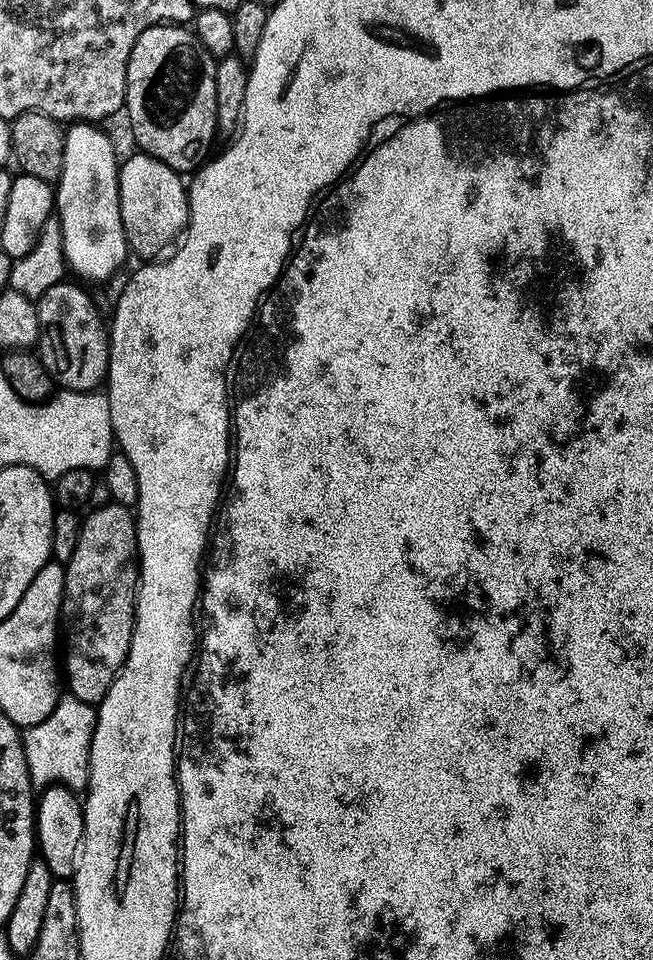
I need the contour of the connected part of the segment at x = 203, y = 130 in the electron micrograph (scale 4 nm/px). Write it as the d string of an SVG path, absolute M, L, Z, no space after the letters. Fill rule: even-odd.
M155 24L147 28L141 36L137 37L134 42L134 50L128 59L128 80L124 83L124 107L129 110L130 122L133 126L133 138L141 153L166 162L166 166L170 166L181 174L195 173L209 159L208 147L211 146L212 139L217 139L218 136L218 129L216 127L216 87L214 86L216 61L217 59L209 54L206 46L202 44L193 29L182 24Z

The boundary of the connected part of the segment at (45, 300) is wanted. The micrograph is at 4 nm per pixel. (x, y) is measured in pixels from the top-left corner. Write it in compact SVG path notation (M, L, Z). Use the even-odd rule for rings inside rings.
M68 283L50 286L36 304L40 323L38 355L45 370L61 389L90 392L99 389L108 379L110 332L95 302L78 285Z

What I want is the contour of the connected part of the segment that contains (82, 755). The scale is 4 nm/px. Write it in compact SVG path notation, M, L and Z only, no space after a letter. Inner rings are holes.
M64 694L44 721L23 729L26 766L33 785L62 784L73 790L87 789L88 775L92 769L92 731L96 729L97 715L93 705L82 702L71 694Z

